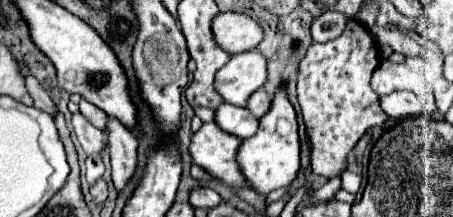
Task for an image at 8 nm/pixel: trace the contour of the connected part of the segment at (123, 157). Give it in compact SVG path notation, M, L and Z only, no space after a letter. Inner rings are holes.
M109 117L109 155L111 155L111 169L113 169L113 185L119 191L133 179L137 171L137 137L123 127L117 119Z

